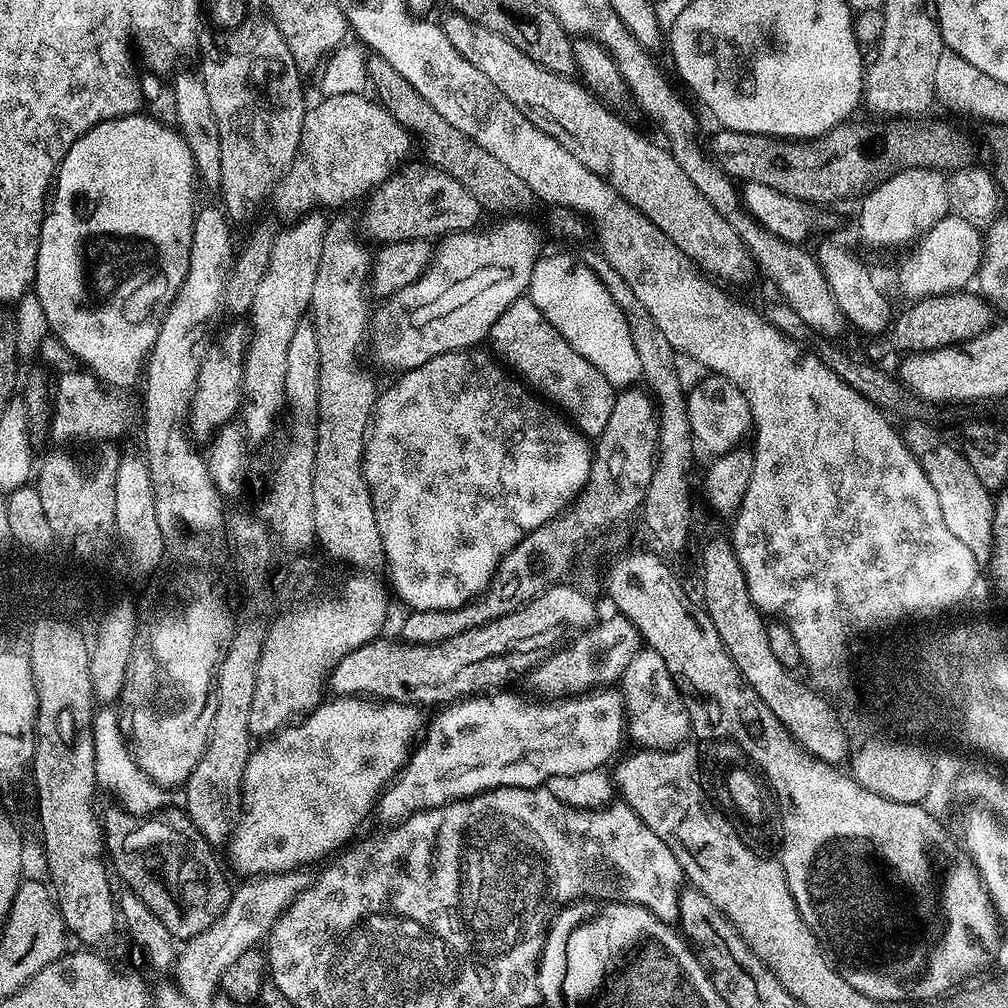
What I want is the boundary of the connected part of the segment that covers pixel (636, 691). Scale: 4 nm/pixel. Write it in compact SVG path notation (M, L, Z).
M644 646L634 654L630 666L626 666L623 676L618 681L626 713L626 732L637 740L644 750L663 750L680 736L689 739L690 727L687 707L684 705L680 690L672 680L666 662L662 662L653 648Z

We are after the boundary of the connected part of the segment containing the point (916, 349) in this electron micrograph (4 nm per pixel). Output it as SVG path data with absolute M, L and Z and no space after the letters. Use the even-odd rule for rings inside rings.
M972 290L941 292L938 296L919 299L918 303L901 315L899 313L888 332L881 337L880 342L883 342L885 352L888 354L900 351L910 354L929 352L951 344L961 344L991 328L994 323L991 308L993 305L983 295L973 292Z

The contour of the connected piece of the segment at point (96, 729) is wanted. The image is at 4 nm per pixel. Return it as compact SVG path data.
M102 708L93 715L92 733L94 734L97 787L103 793L109 791L114 795L118 800L117 805L134 817L146 818L155 815L167 807L167 791L159 784L153 783L136 764L121 721L119 724L114 711L116 710L112 708Z

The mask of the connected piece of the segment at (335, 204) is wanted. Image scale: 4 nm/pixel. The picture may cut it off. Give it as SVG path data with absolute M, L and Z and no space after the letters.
M358 93L324 96L313 108L311 105L305 111L302 134L292 164L277 180L276 187L270 193L272 208L281 221L295 222L302 216L324 210L320 208L340 208L359 196L367 197L376 185L405 163L404 155L407 154L408 147L413 147L413 137L384 109L383 104L372 98L367 100L366 97L367 95Z

